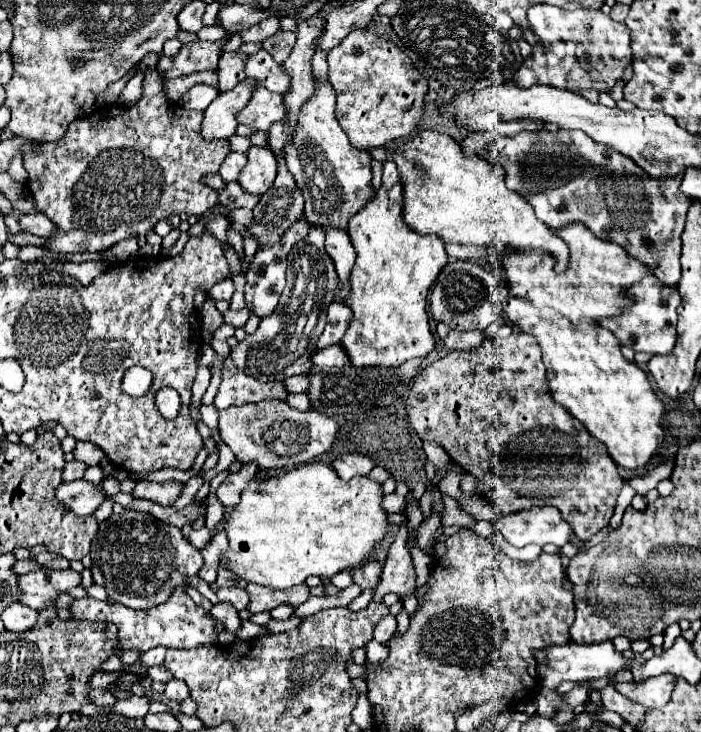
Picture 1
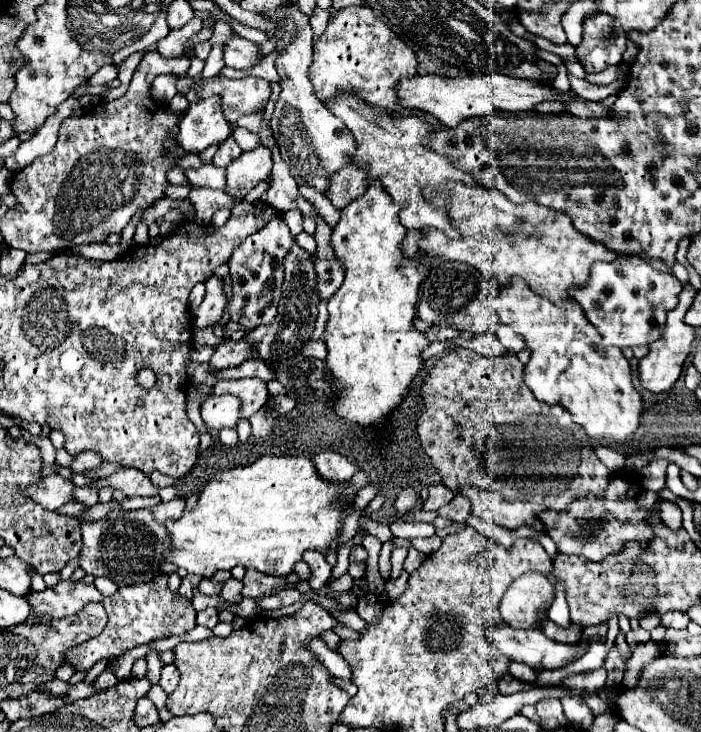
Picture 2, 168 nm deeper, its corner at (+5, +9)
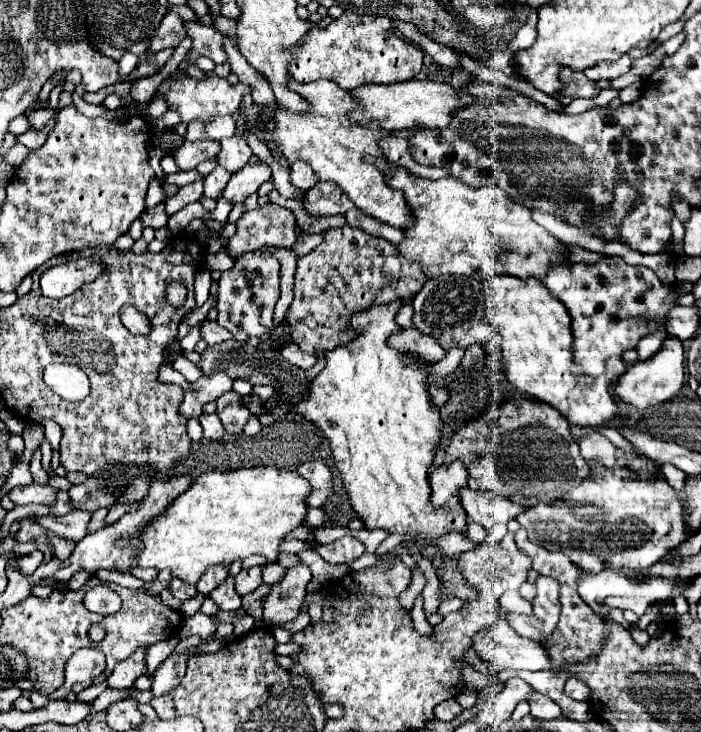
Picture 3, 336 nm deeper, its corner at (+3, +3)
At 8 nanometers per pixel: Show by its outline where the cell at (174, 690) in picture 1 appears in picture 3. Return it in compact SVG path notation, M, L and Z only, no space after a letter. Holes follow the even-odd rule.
M172 652L154 672L152 694L162 696L162 694L168 694L170 690L174 690L174 686L178 686L178 682L186 674L186 664L188 664L188 654Z

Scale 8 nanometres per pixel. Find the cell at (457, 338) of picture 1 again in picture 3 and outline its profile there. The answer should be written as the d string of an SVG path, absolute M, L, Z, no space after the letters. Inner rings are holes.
M400 328L398 332L390 334L388 342L390 348L402 354L416 356L420 360L426 358L428 362L438 362L446 356L446 352L434 342L434 338L426 338L426 334L418 334L418 330L414 328Z

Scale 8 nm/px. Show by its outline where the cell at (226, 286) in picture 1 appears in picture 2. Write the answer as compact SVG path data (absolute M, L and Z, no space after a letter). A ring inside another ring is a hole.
M212 276L206 280L206 296L202 304L192 310L192 324L196 328L206 328L216 324L226 306L226 294L224 294L224 280L220 276Z

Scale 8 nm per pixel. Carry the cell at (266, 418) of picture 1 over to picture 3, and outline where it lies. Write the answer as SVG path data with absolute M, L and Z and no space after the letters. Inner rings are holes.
M202 414L200 426L204 428L204 438L208 438L208 440L216 440L216 438L222 438L226 434L218 414Z

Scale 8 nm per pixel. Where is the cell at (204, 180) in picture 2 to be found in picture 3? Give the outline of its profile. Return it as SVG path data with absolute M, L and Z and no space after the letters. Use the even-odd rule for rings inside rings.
M196 170L192 172L176 172L176 174L166 174L164 180L170 182L170 184L176 184L176 186L184 186L184 184L190 184L194 180L202 180L204 176L200 176Z

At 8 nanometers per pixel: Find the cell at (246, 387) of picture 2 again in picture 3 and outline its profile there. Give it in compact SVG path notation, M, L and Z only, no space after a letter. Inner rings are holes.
M232 390L226 392L222 398L218 398L218 416L222 426L226 428L228 434L242 434L244 424L248 422L248 418L252 416L242 404L240 404L240 396L234 394Z

